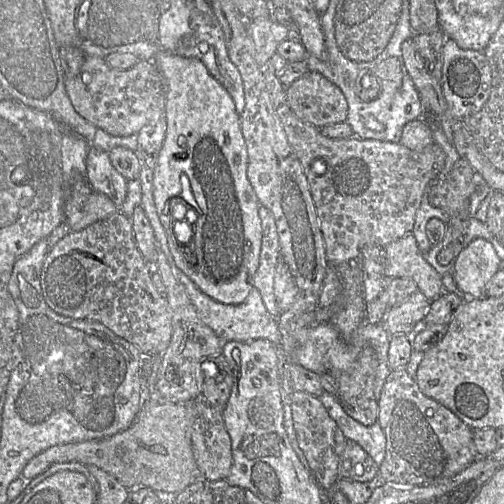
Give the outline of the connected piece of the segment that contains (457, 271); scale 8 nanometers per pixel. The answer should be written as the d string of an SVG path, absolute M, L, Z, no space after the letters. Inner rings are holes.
M476 238L459 254L453 268L457 287L469 298L486 297L486 287L501 268L501 260L489 241Z

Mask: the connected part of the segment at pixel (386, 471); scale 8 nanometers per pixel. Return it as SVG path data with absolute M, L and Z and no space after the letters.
M406 368L391 371L387 377L379 399L378 422L387 440L386 456L378 476L382 482L416 486L439 484L464 470L479 457L473 444L473 429L451 410L425 396Z

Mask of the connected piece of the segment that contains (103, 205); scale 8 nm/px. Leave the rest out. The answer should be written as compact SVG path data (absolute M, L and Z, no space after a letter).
M94 191L89 195L82 208L66 218L69 232L77 232L108 218L118 211L115 204L104 194Z

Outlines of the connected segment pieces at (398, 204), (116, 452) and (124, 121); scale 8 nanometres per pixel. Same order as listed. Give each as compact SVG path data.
M271 67L264 68L267 90L273 106L283 124L289 144L302 164L317 208L323 234L326 256L330 264L358 261L365 244L386 247L390 243L412 234L415 216L421 205L428 183L443 169L446 154L432 143L421 150L412 150L400 143L378 140L332 139L324 136L319 128L302 121L296 116L287 99L287 87Z
M148 397L142 402L134 422L126 430L106 438L52 446L34 456L23 469L21 477L23 479L35 478L53 464L64 462L96 465L112 474L128 489L134 485L144 485L152 491L161 490L177 494L200 478L191 444L189 409L186 409L186 404L175 404L154 397Z
M85 56L79 74L65 78L65 87L75 110L97 129L112 136L138 134L165 114L166 85L153 61L141 59L128 70L117 70L109 67L105 58Z

